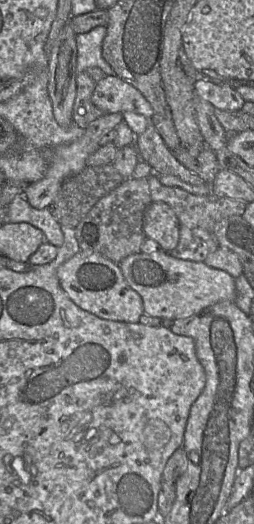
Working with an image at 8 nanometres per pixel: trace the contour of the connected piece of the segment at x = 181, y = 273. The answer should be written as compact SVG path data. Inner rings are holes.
M140 252L127 256L118 265L127 284L141 296L144 313L152 317L185 319L216 303L234 302L236 298L235 278L204 262L178 259L167 252Z

